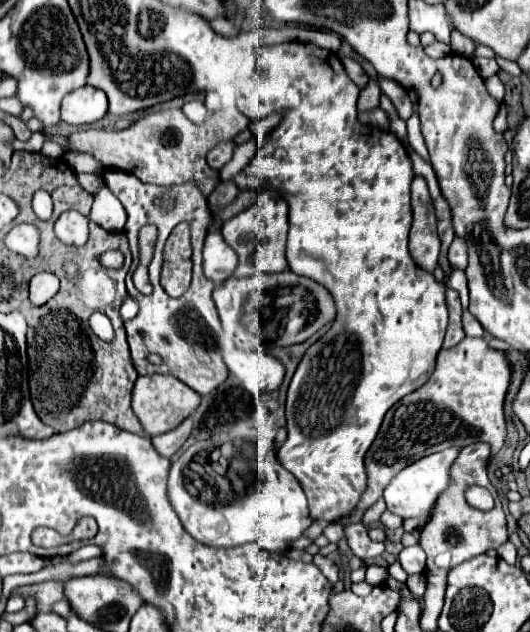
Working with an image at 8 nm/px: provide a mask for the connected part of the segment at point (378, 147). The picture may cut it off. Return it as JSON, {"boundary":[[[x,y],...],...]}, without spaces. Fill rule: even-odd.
{"boundary":[[[290,41],[290,43],[280,43],[280,45],[262,45],[256,49],[256,75],[258,81],[256,85],[250,85],[250,91],[246,93],[244,101],[240,103],[240,111],[244,115],[248,115],[252,121],[264,119],[272,113],[272,111],[280,111],[286,109],[286,117],[282,119],[282,123],[266,137],[266,141],[260,145],[256,157],[252,159],[252,163],[242,169],[236,177],[234,183],[240,189],[276,189],[280,191],[280,195],[286,199],[290,211],[288,214],[289,230],[288,243],[286,243],[286,259],[290,269],[296,275],[304,275],[310,279],[316,279],[320,285],[328,287],[328,291],[332,291],[334,299],[336,299],[336,325],[330,327],[330,331],[326,331],[324,337],[320,337],[302,357],[292,383],[288,387],[288,401],[286,401],[286,421],[288,421],[288,439],[284,441],[284,445],[278,449],[278,459],[280,463],[300,481],[306,497],[308,497],[308,505],[310,505],[310,517],[314,521],[338,521],[346,515],[352,513],[352,509],[356,507],[356,503],[360,501],[362,493],[366,491],[366,469],[364,469],[364,455],[368,451],[368,447],[372,445],[372,441],[376,439],[376,433],[380,429],[380,423],[386,415],[386,411],[400,401],[404,395],[416,391],[418,387],[422,387],[428,377],[432,375],[434,367],[436,367],[436,355],[442,347],[442,339],[446,333],[446,325],[448,325],[448,305],[446,305],[446,295],[444,295],[444,281],[436,281],[434,273],[424,271],[420,265],[416,265],[416,261],[412,259],[410,251],[408,251],[408,233],[412,227],[412,207],[410,207],[410,183],[414,177],[412,171],[412,161],[408,157],[406,147],[400,143],[400,139],[390,133],[390,131],[382,131],[376,127],[368,127],[368,125],[360,125],[357,119],[357,100],[360,89],[358,85],[346,75],[340,59],[336,53],[320,49],[316,45],[310,43],[298,43],[298,41]]]}

